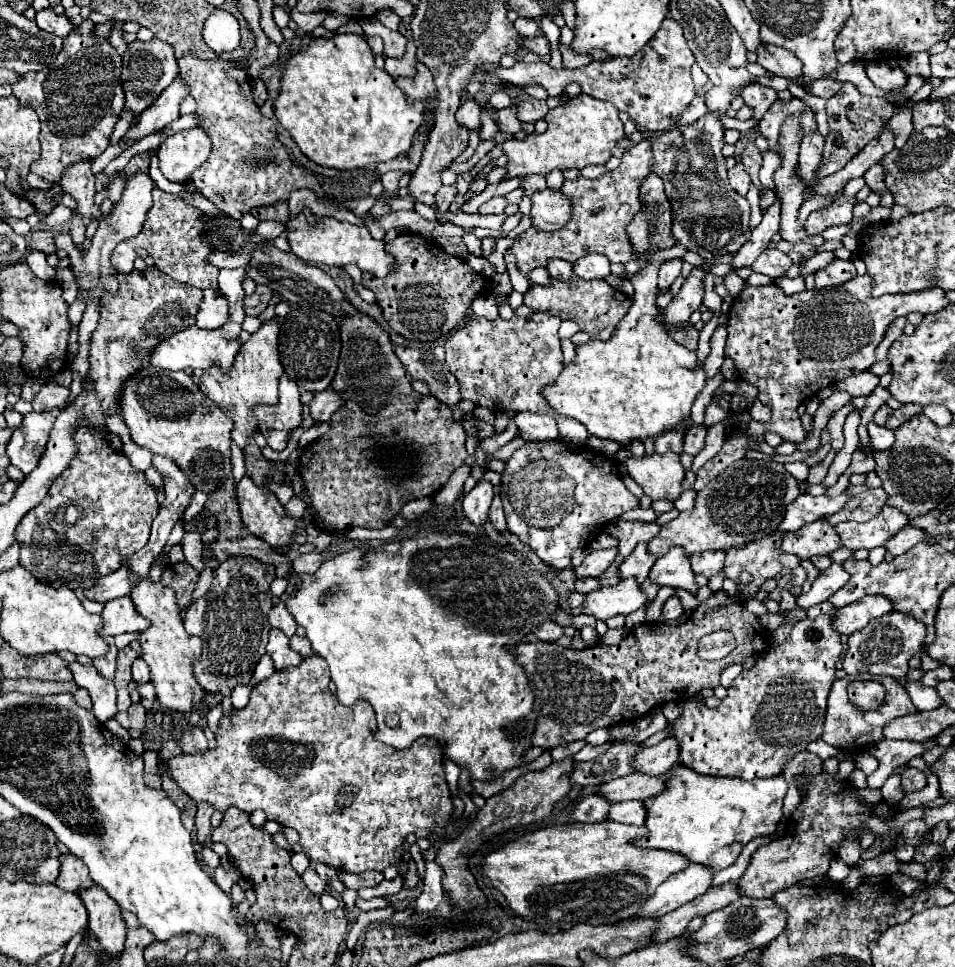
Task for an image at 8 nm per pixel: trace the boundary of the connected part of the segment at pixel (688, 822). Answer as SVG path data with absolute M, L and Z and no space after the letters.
M678 762L666 776L664 792L644 800L648 808L644 820L648 834L642 840L634 840L636 846L678 852L692 864L702 864L718 872L732 866L752 838L772 834L782 818L782 800L788 790L782 774L746 782L742 778L704 776Z

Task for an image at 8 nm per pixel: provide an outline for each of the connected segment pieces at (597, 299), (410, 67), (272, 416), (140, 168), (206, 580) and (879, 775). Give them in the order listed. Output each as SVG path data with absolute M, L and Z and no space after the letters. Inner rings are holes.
M572 276L570 282L552 278L548 286L532 284L524 294L524 304L530 306L534 312L548 310L560 316L562 320L576 322L580 330L590 336L590 340L608 340L612 330L624 318L624 312L628 312L628 306L630 306L624 302L624 294L610 288L606 280L580 280L578 276Z
M412 40L408 42L408 50L406 56L396 60L396 58L388 58L386 60L386 70L390 72L392 78L412 78L416 76L416 46L412 44Z
M280 376L280 398L276 406L256 406L252 414L258 420L258 430L268 440L274 450L284 450L286 436L290 430L302 424L302 404L300 390L294 380Z
M138 154L128 162L128 166L124 168L124 174L130 178L136 172L148 172L148 166L150 166L150 156L148 154Z
M204 564L204 568L202 570L202 574L200 575L199 581L197 582L196 588L193 592L192 600L190 601L188 607L192 605L195 600L203 597L210 589L213 580L213 571L210 570L206 564ZM206 568L208 568L208 574L206 574Z
M878 740L868 752L878 758L880 766L868 776L867 784L869 788L880 789L886 782L886 778L902 764L910 762L914 756L922 754L926 748L936 746L934 740L928 740L924 744L910 742L910 740Z

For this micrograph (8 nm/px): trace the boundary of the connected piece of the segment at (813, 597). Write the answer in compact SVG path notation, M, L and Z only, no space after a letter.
M830 564L830 568L822 570L814 580L812 588L804 596L796 596L796 604L804 610L828 600L836 590L840 590L848 582L848 572L840 564Z

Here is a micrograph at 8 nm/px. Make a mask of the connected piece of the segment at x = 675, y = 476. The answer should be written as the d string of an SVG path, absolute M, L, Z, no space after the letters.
M674 452L666 454L644 454L630 456L626 462L628 474L638 486L654 500L676 500L682 494L684 468L680 456Z

